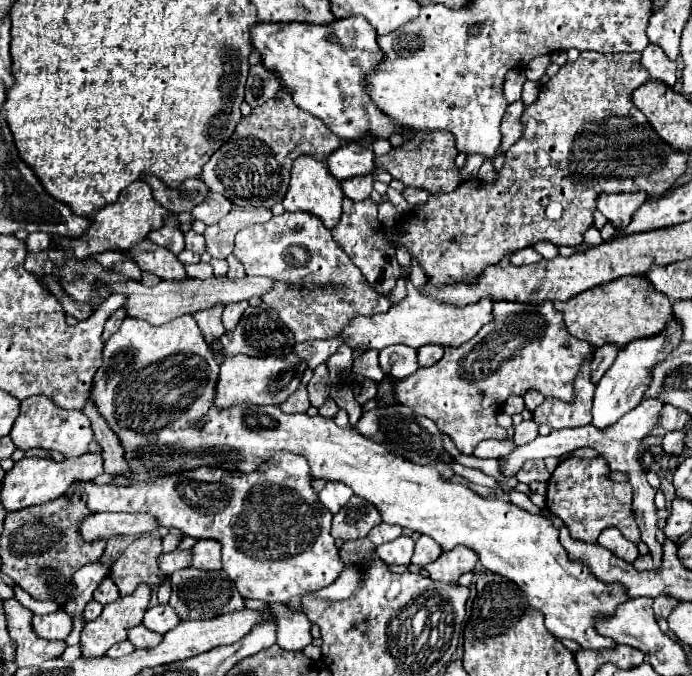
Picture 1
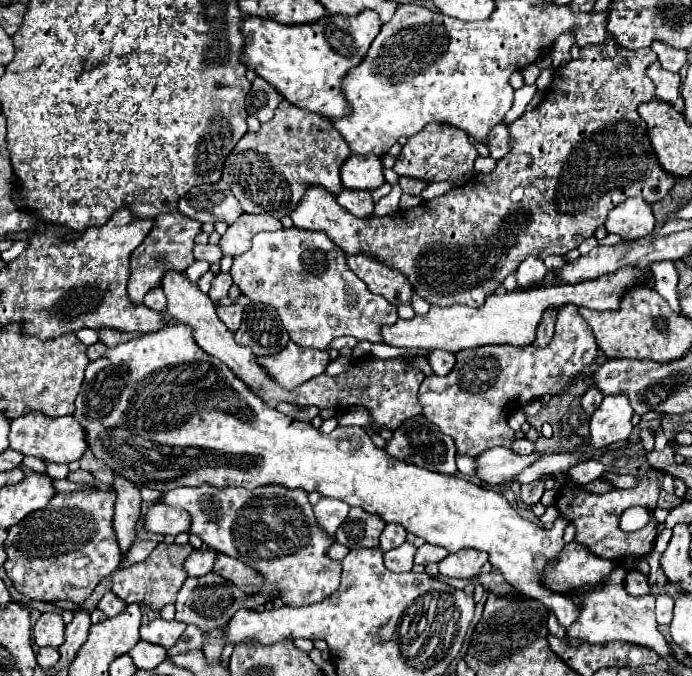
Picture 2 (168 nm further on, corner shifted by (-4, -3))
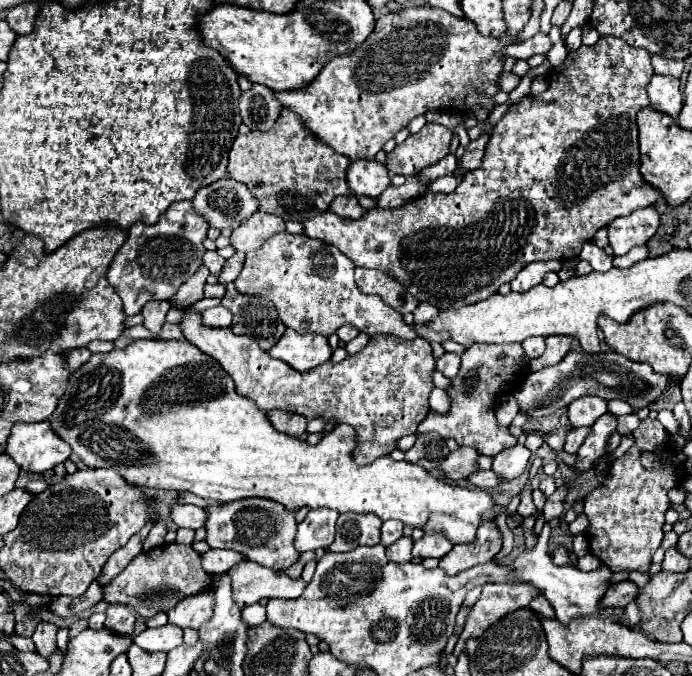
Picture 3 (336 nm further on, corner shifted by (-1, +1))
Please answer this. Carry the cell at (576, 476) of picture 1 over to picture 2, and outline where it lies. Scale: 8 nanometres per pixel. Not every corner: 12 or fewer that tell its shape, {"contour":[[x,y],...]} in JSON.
{"contour":[[661,481],[587,493],[567,483],[559,513],[593,555],[621,561],[651,553],[657,519],[619,527],[627,507],[655,511]]}

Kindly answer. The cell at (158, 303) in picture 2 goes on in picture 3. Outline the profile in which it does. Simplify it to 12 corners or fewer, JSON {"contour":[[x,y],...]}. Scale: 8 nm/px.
{"contour":[[148,301],[142,307],[144,327],[160,333],[170,301]]}

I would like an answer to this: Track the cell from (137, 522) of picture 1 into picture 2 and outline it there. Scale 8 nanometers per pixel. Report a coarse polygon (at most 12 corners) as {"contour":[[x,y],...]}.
{"contour":[[153,505],[145,517],[151,533],[179,535],[191,525],[185,509]]}

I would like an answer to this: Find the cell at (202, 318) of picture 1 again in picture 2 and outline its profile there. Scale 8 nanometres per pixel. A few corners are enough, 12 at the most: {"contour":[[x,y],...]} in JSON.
{"contour":[[219,273],[211,283],[211,301],[227,297],[231,273]]}

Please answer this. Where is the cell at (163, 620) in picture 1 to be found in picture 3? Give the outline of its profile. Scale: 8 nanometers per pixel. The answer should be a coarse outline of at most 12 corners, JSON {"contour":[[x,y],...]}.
{"contour":[[166,623],[144,629],[134,643],[146,651],[170,651],[182,643],[182,629]]}

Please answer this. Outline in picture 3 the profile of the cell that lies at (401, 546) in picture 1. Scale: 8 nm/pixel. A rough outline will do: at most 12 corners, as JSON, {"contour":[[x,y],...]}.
{"contour":[[400,537],[386,549],[394,563],[412,561],[412,537]]}

